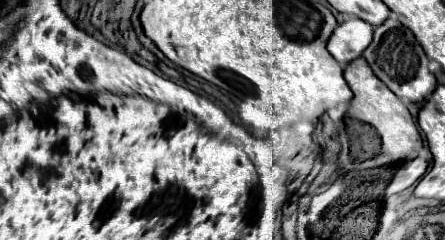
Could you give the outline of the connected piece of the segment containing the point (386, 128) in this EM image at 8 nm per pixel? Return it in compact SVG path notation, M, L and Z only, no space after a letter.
M356 58L356 62L350 62L348 68L344 70L344 78L346 78L350 90L354 92L354 98L352 98L346 114L350 118L372 124L382 138L382 152L378 156L374 156L372 160L358 164L358 168L360 170L378 168L378 166L386 166L386 164L396 164L400 160L416 158L418 152L422 150L422 136L420 136L418 128L414 126L414 120L412 120L408 108L404 106L404 102L384 82L380 82L374 76L372 68L368 66L368 62L364 58Z

